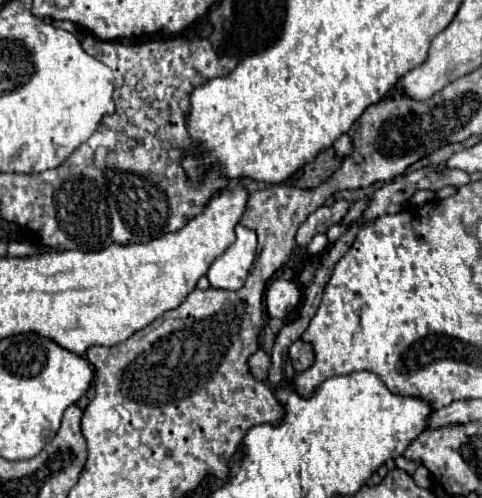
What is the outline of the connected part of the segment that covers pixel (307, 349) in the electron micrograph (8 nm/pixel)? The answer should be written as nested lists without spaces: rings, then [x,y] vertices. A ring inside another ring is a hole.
[[[297,340],[289,346],[289,358],[291,358],[295,372],[307,370],[313,364],[313,348],[309,344],[305,344],[303,340]]]

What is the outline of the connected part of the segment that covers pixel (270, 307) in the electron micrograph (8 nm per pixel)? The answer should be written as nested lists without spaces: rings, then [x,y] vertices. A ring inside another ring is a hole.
[[[277,278],[267,286],[265,308],[271,318],[287,318],[303,300],[303,290],[293,280]]]

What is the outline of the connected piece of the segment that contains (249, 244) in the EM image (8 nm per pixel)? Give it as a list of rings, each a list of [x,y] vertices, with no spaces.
[[[243,224],[235,226],[237,240],[229,246],[207,270],[211,288],[221,290],[239,290],[247,278],[249,268],[253,266],[257,234]]]

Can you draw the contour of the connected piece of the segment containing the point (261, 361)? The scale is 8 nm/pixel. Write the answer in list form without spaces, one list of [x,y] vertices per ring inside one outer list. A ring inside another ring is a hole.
[[[257,350],[251,358],[249,358],[249,368],[251,368],[251,374],[257,378],[257,380],[265,380],[269,376],[269,366],[271,366],[271,358],[267,352],[263,350]]]

